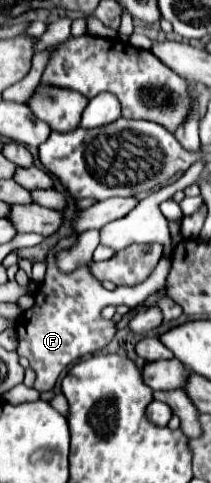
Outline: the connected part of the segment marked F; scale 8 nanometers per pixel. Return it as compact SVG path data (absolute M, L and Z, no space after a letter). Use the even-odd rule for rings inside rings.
M75 236L65 238L59 242L55 250L51 250L47 258L47 274L45 280L35 290L35 304L27 312L19 316L17 322L17 338L19 348L17 354L25 356L35 370L37 378L33 388L39 392L53 390L59 374L77 358L83 358L85 354L101 350L115 334L115 324L111 320L101 318L101 310L105 306L119 306L125 304L129 308L135 308L139 302L143 302L147 296L159 292L165 286L165 278L169 274L169 256L161 258L157 268L149 274L149 278L137 286L119 286L115 290L105 290L97 278L91 276L89 268L83 266L71 274L63 274L55 266L55 254L63 248L69 248L75 242Z

